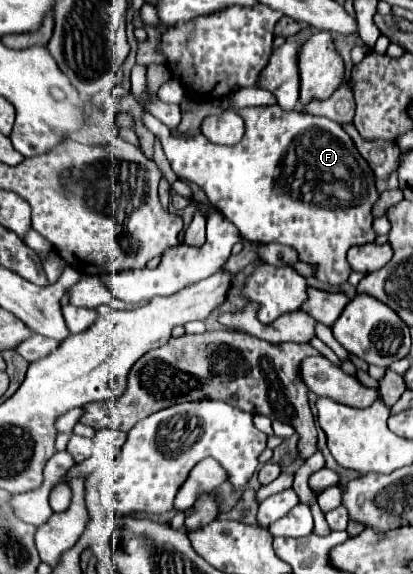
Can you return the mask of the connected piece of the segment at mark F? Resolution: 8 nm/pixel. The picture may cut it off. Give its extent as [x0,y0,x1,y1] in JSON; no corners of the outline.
[143,106,379,286]

